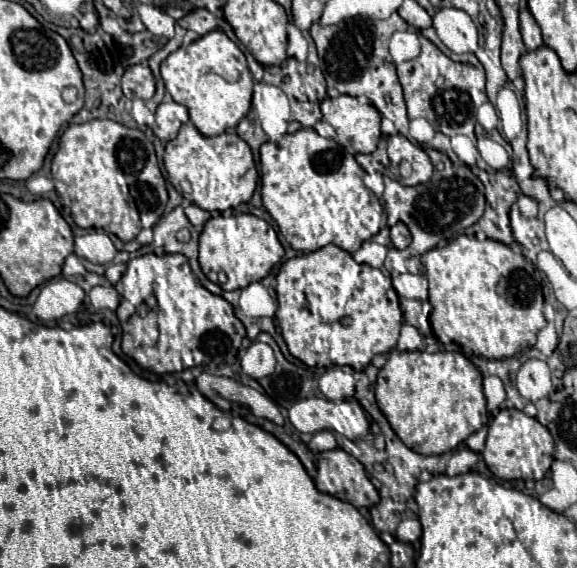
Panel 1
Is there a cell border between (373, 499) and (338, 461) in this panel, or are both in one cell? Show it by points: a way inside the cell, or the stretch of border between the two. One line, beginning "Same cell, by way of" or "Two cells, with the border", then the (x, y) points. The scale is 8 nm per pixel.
Same cell, by way of (370, 503), (357, 496)

